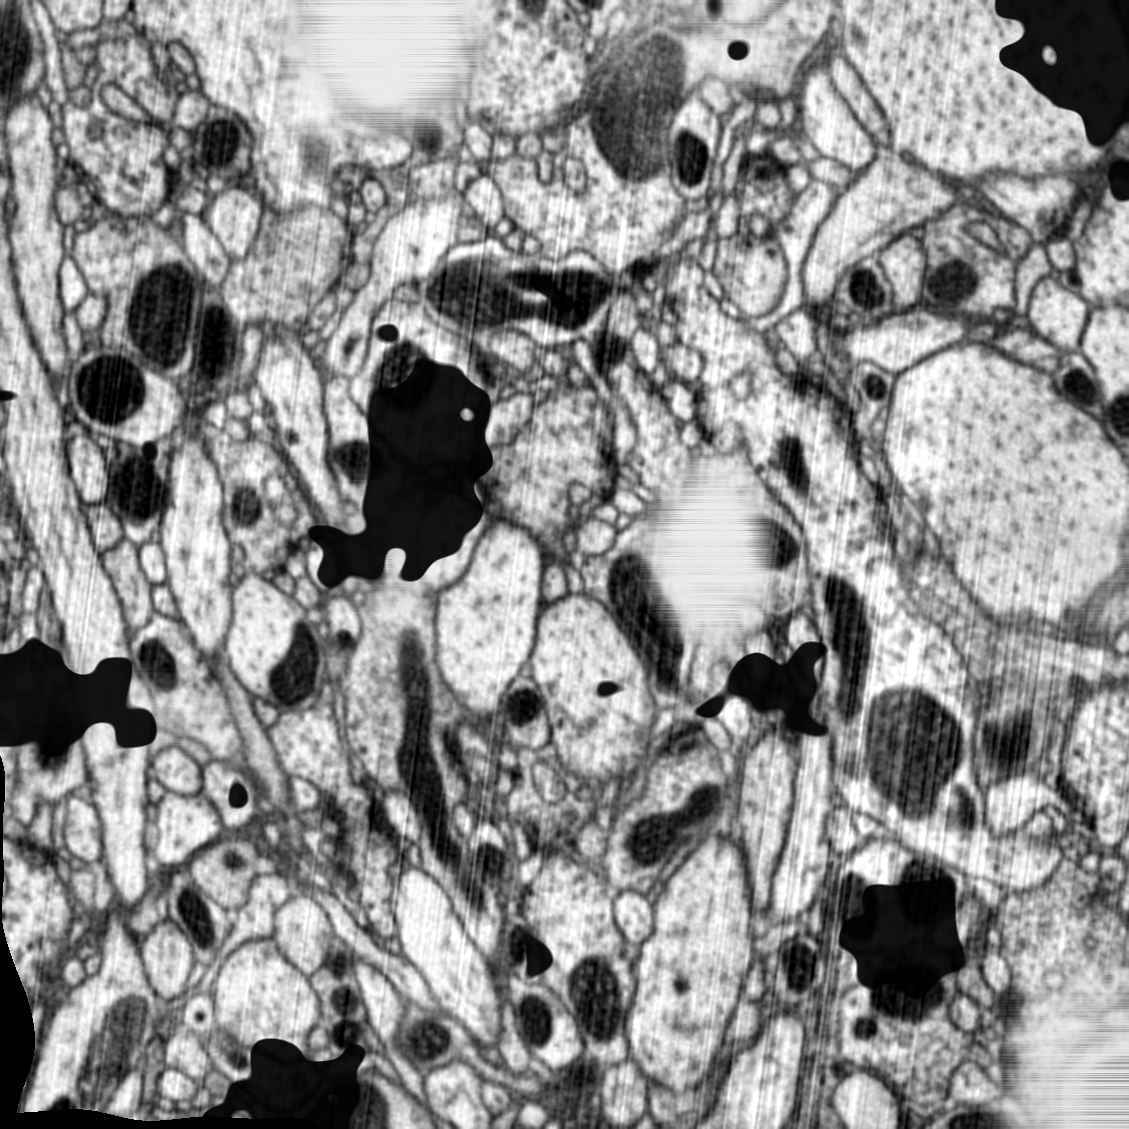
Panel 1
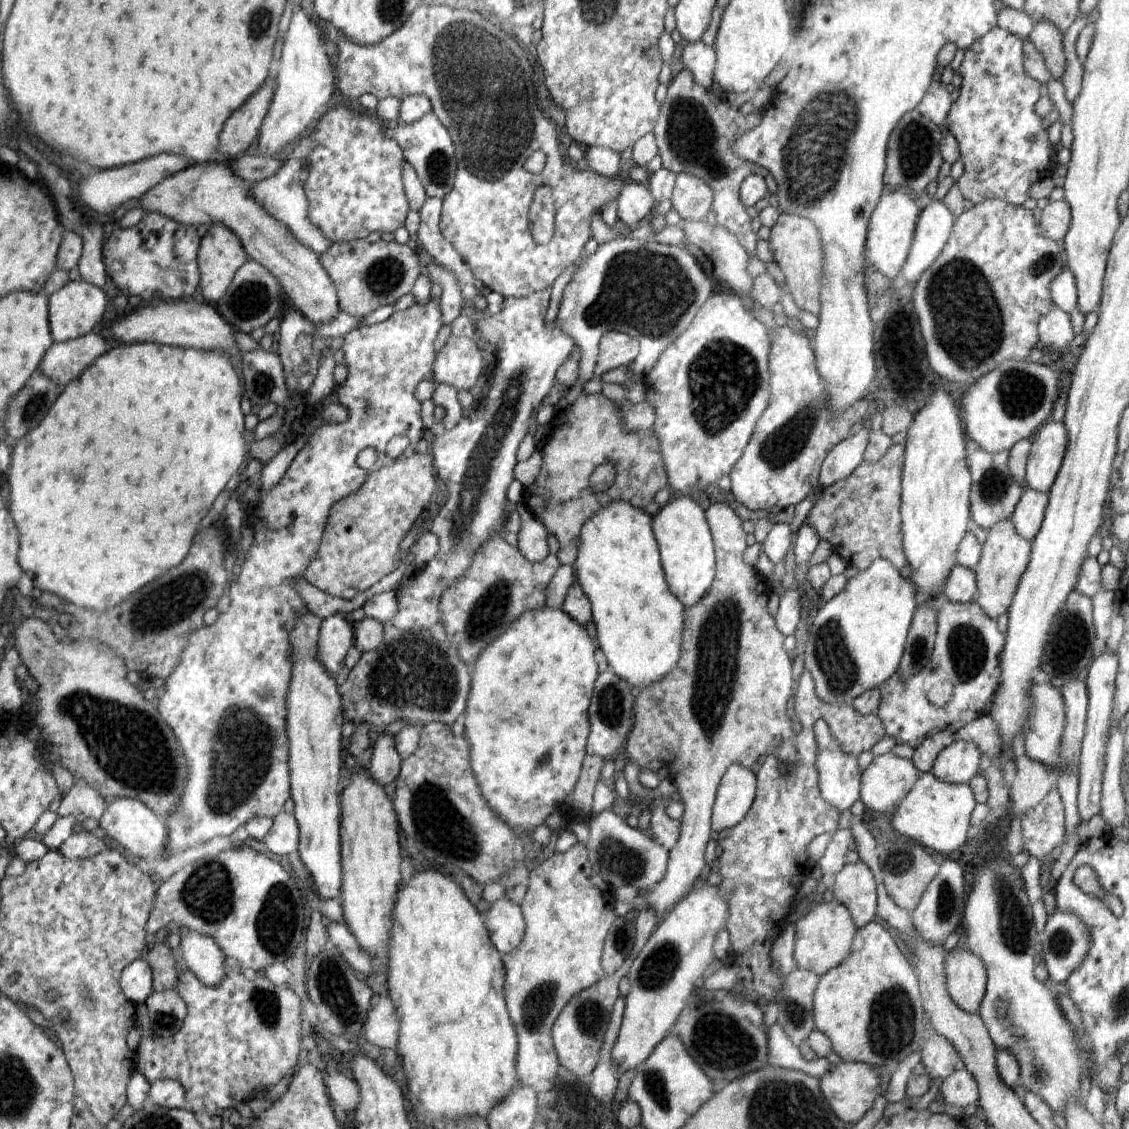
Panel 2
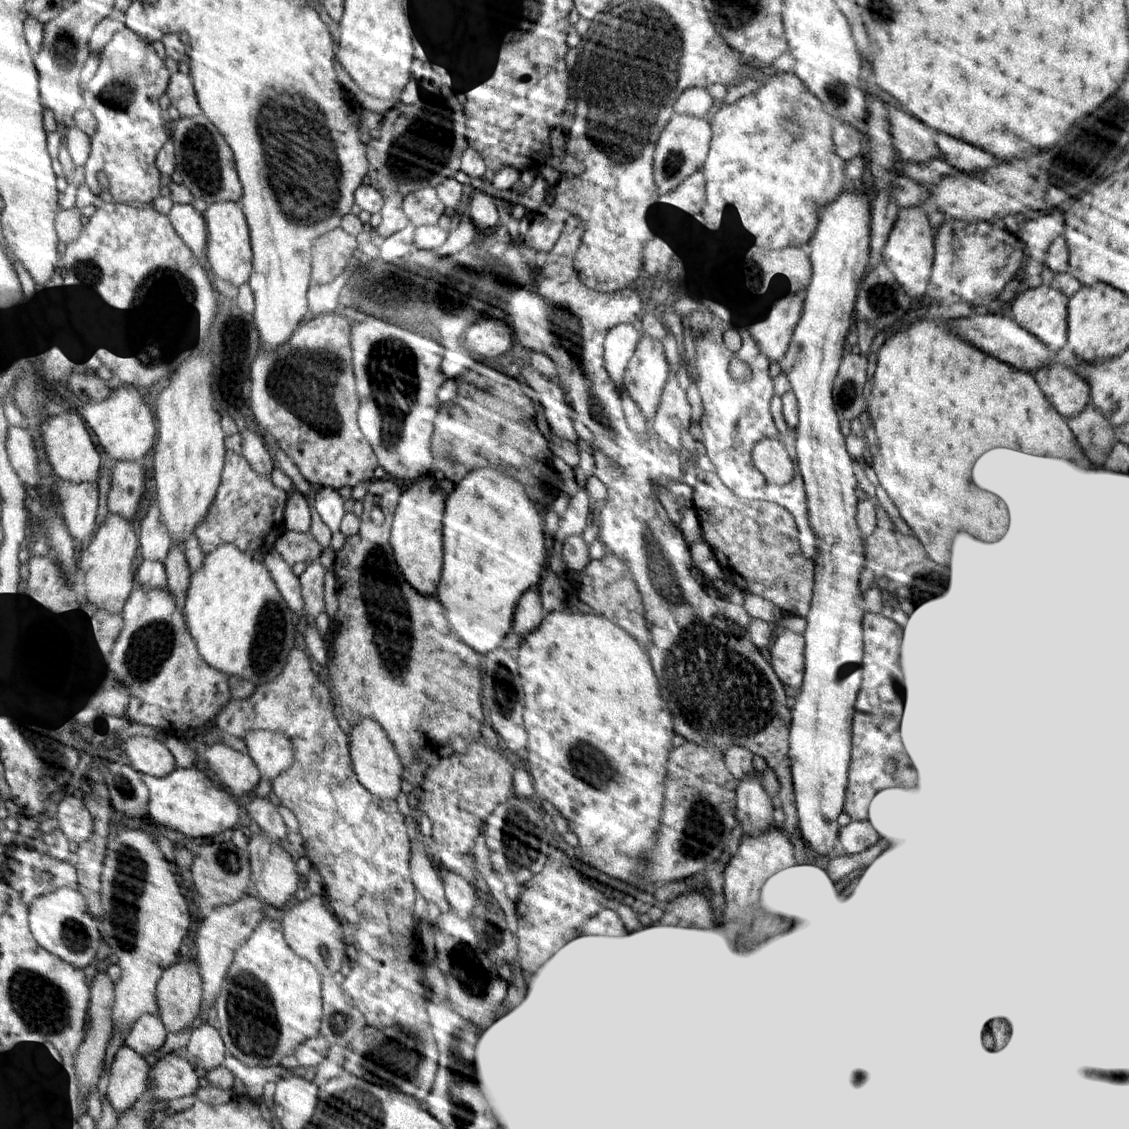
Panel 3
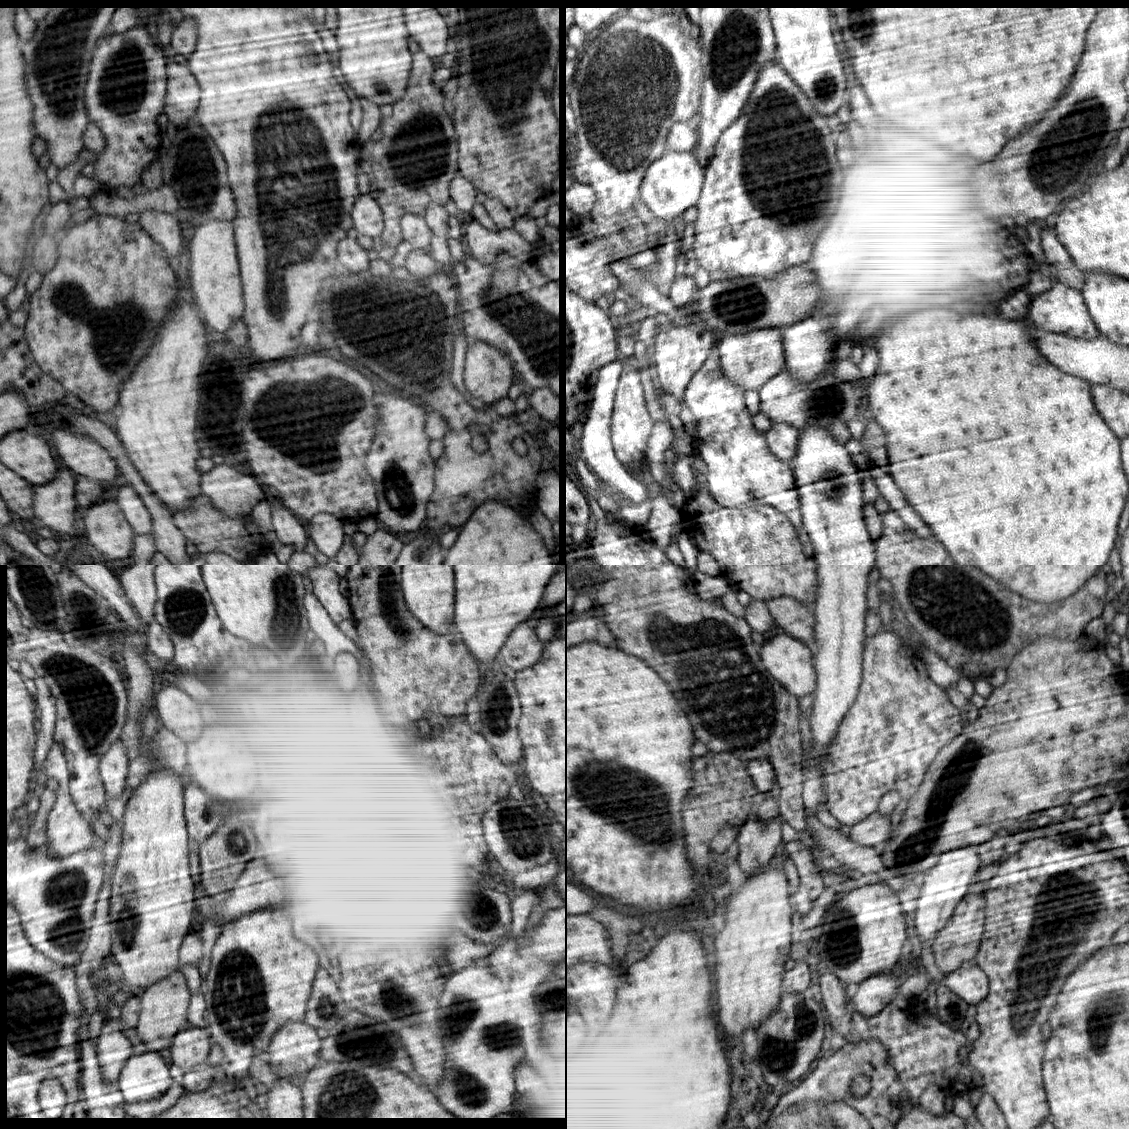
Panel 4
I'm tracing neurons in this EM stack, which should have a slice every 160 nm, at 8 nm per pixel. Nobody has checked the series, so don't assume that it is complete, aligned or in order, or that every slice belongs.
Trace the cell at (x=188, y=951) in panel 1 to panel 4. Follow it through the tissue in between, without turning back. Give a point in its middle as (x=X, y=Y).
(x=163, y=1009)

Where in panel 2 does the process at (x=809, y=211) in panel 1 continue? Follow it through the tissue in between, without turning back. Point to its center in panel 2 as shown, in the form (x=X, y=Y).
(x=281, y=196)

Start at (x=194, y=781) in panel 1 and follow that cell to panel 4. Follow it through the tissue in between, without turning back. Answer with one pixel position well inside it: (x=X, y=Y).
(x=177, y=710)

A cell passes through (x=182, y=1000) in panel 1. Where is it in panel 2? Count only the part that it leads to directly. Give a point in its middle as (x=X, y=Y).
(x=854, y=888)

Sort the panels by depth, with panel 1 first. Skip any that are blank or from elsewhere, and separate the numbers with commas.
1, 2, 3, 4

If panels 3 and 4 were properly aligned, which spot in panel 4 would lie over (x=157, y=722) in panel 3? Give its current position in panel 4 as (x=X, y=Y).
(x=195, y=686)

